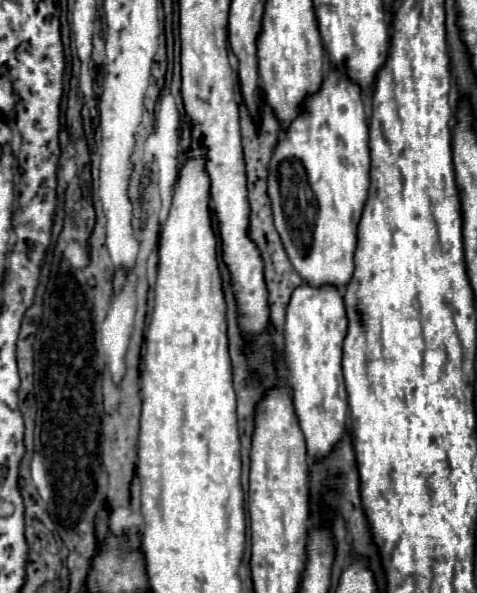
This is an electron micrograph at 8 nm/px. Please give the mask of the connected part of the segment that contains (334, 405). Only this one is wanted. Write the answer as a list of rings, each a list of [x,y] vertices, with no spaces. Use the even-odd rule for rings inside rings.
[[[301,283],[287,305],[287,319],[285,319],[285,357],[289,365],[289,385],[293,393],[293,405],[301,423],[301,431],[307,441],[307,453],[323,457],[327,455],[333,445],[343,437],[345,423],[347,423],[347,391],[343,381],[343,339],[347,335],[347,315],[345,305],[339,289],[335,285],[309,285]]]

